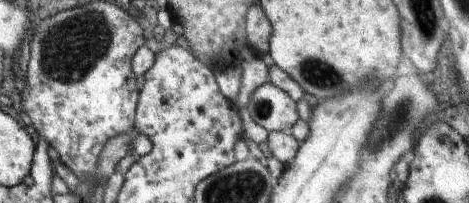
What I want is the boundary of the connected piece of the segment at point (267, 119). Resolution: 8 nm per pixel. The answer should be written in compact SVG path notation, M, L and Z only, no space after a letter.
M271 82L253 91L247 107L251 119L268 132L289 132L299 119L296 101Z

